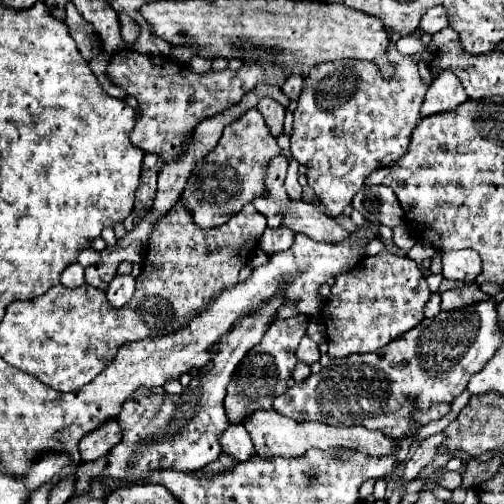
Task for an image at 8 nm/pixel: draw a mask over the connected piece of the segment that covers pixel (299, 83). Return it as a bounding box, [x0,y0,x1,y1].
[281,75,303,101]

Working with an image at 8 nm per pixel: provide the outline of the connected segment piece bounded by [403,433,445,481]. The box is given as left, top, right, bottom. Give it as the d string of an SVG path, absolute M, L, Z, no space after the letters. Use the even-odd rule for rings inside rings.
M437 433L433 437L427 437L423 441L417 443L415 451L413 451L413 457L407 461L405 465L405 475L403 479L405 481L411 481L411 479L417 479L421 475L421 471L433 461L435 457L435 449L445 441L445 435L443 433Z

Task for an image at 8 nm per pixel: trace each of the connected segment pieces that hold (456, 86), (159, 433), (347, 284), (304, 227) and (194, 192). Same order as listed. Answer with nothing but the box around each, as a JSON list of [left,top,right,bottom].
[[421,71,469,117],[101,301,281,483],[321,251,431,359],[283,201,349,241],[183,109,281,229]]

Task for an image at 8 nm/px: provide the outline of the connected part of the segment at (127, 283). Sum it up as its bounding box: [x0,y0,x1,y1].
[107,275,135,307]

